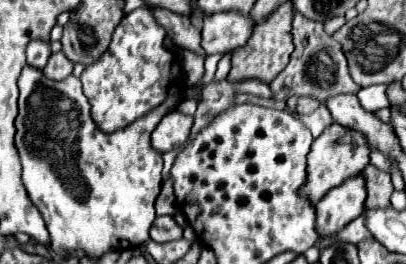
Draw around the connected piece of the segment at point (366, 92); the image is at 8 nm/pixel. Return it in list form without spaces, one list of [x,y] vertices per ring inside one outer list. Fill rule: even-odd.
[[[379,84],[379,86],[369,86],[369,88],[361,88],[357,98],[361,98],[363,106],[369,112],[375,112],[379,108],[387,108],[389,100],[387,100],[387,86]]]

